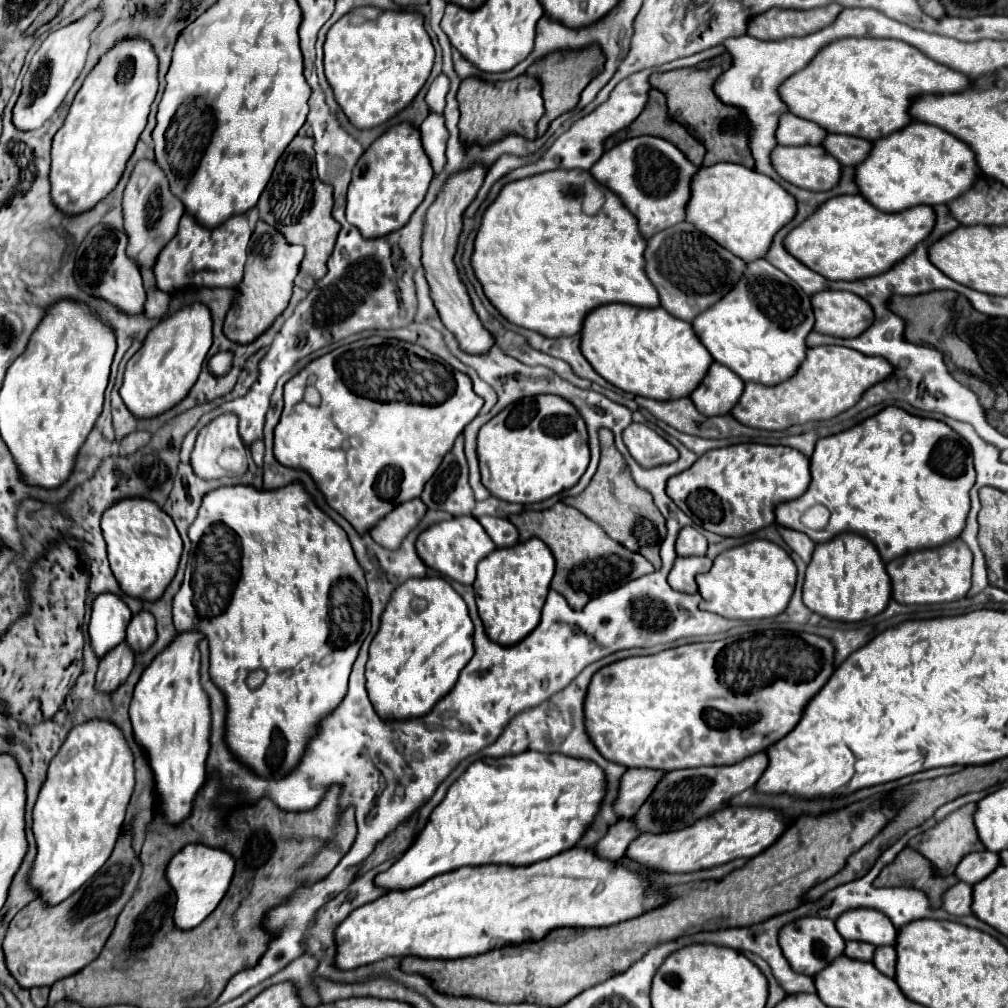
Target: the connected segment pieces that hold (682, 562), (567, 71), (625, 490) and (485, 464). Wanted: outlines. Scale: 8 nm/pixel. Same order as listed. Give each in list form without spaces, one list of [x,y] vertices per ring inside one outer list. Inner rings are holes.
[[[678,557],[668,575],[668,583],[672,589],[680,593],[696,593],[698,591],[696,575],[708,573],[710,567],[712,561],[708,557]]]
[[[590,47],[590,49],[584,49],[584,51],[558,51],[558,53],[546,55],[544,59],[540,59],[534,65],[528,67],[526,75],[538,79],[540,85],[542,85],[542,97],[544,97],[544,107],[546,107],[546,113],[538,121],[538,137],[542,137],[546,133],[548,125],[556,117],[560,117],[560,115],[564,115],[564,113],[568,113],[576,107],[584,87],[602,69],[604,69],[604,55],[598,47]]]
[[[600,429],[598,435],[600,435],[600,451],[602,451],[598,471],[594,473],[594,477],[592,477],[590,485],[584,489],[584,493],[580,493],[578,497],[566,497],[564,503],[572,505],[580,513],[588,515],[588,519],[598,523],[608,533],[608,537],[612,537],[614,541],[618,541],[626,549],[644,555],[656,569],[660,569],[662,563],[660,563],[658,549],[666,537],[664,517],[656,509],[652,495],[634,483],[628,465],[624,463],[622,455],[614,447],[612,431]]]
[[[562,397],[520,399],[492,417],[478,433],[478,463],[484,487],[508,503],[538,503],[576,485],[590,461],[588,433],[580,413]]]

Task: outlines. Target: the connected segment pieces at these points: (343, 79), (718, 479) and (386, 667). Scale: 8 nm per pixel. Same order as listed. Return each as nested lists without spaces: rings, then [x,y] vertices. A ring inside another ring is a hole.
[[[354,9],[330,27],[324,43],[326,79],[356,129],[374,129],[406,109],[430,77],[432,63],[434,47],[424,31],[424,19],[408,11]]]
[[[742,443],[704,453],[690,469],[674,475],[668,481],[666,493],[698,527],[718,533],[722,537],[744,537],[772,525],[774,509],[780,503],[798,499],[808,489],[808,485],[810,485],[810,461],[800,451],[782,445],[774,447],[774,445]]]
[[[408,579],[396,587],[366,663],[366,689],[380,719],[406,721],[426,715],[456,685],[458,673],[474,655],[472,633],[464,599],[444,579]]]

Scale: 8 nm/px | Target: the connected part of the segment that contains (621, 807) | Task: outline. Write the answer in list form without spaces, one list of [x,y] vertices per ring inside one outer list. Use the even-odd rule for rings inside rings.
[[[628,769],[620,777],[618,785],[618,795],[614,799],[614,813],[618,819],[630,819],[632,813],[640,807],[640,801],[648,797],[652,791],[652,785],[664,775],[664,771],[654,771],[654,769]]]

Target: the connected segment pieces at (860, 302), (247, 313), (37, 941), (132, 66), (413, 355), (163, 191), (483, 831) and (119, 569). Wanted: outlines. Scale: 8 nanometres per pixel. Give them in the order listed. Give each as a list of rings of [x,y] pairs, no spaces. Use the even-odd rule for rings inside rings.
[[[824,291],[812,295],[816,313],[814,331],[842,339],[860,337],[872,323],[874,311],[870,303],[854,293]]]
[[[258,221],[256,231],[252,233],[252,239],[250,239],[244,279],[238,289],[240,295],[232,303],[232,309],[228,311],[224,321],[224,335],[230,341],[248,345],[256,341],[262,333],[266,333],[266,329],[272,327],[276,317],[288,307],[302,257],[304,257],[304,249],[300,249],[300,245],[288,245],[284,237],[276,233],[276,229]]]
[[[126,829],[112,851],[112,857],[108,857],[108,865],[104,865],[104,869],[100,869],[100,873],[96,873],[96,877],[92,877],[92,881],[88,881],[80,893],[68,897],[64,905],[54,907],[46,907],[40,899],[28,903],[10,921],[2,943],[8,971],[18,985],[24,989],[52,985],[84,969],[96,957],[96,953],[100,953],[108,933],[112,933],[116,917],[138,885],[140,869],[140,859],[130,847],[130,833]]]
[[[122,41],[98,61],[84,79],[62,129],[52,141],[50,195],[56,209],[66,215],[80,215],[114,191],[146,127],[156,91],[158,59],[148,41]]]
[[[368,337],[314,359],[284,385],[284,411],[274,429],[274,455],[286,467],[310,473],[326,503],[364,535],[394,507],[420,497],[424,483],[482,405],[484,399],[474,393],[470,377],[454,371],[424,347],[398,339]],[[306,387],[320,391],[320,405],[304,401]]]
[[[138,161],[124,191],[124,229],[128,235],[128,257],[140,269],[152,269],[160,251],[176,235],[184,205],[172,197],[162,169],[154,161]]]
[[[524,751],[520,755],[508,755],[500,759],[478,759],[464,771],[464,775],[460,775],[450,785],[446,797],[430,813],[424,829],[412,839],[412,845],[388,871],[376,877],[374,885],[386,891],[404,891],[422,885],[430,877],[450,873],[468,865],[516,867],[548,859],[556,853],[562,853],[564,849],[574,847],[574,843],[590,827],[604,797],[604,789],[604,773],[596,763],[572,759],[560,753],[542,755],[538,751]]]
[[[118,501],[116,505],[112,505],[112,509],[104,513],[102,533],[108,543],[110,569],[120,589],[136,599],[160,599],[170,581],[174,579],[182,555],[182,539],[174,521],[158,505],[152,505],[150,501]]]

